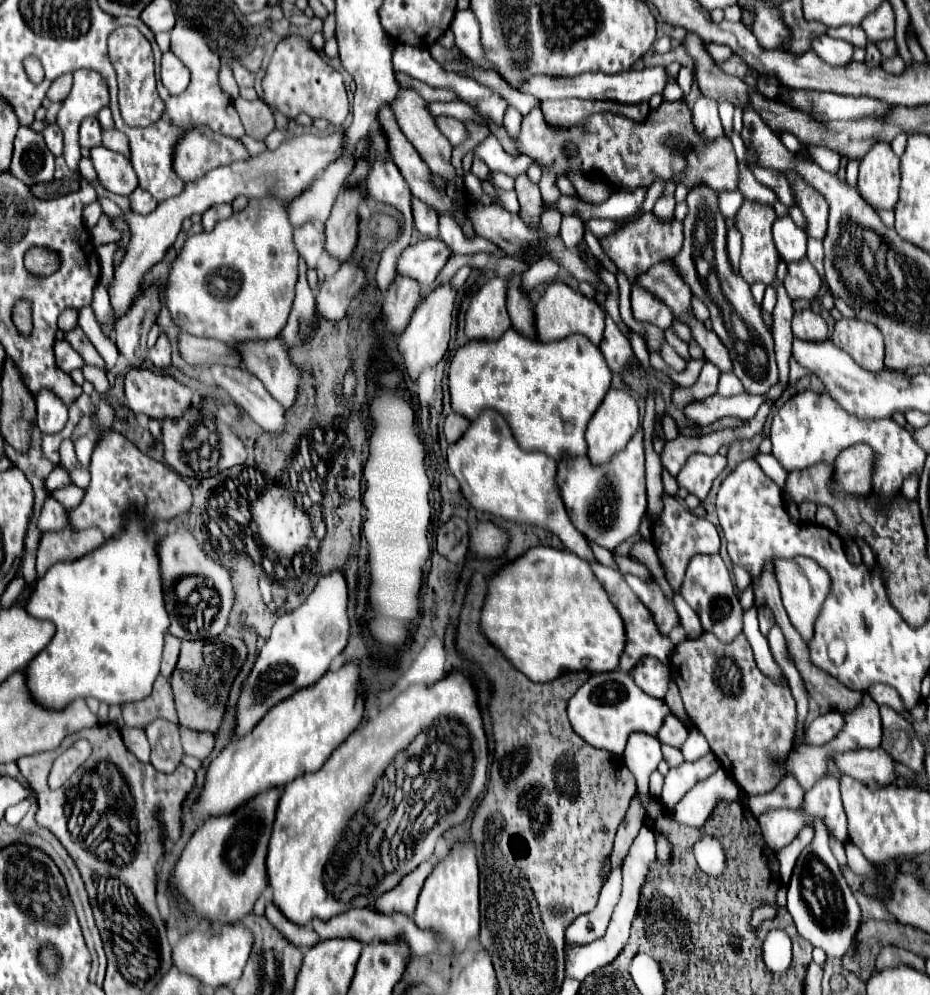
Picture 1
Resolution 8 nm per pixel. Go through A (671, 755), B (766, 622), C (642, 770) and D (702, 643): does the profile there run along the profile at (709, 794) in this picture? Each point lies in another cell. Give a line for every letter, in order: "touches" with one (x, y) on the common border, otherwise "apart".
A: apart
B: apart
C: apart
D: touches (733, 779)

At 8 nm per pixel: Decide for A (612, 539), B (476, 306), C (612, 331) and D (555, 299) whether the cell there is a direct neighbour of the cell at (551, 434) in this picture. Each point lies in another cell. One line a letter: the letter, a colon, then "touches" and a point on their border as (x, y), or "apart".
A: touches (571, 456)
B: touches (491, 341)
C: touches (605, 360)
D: touches (568, 336)

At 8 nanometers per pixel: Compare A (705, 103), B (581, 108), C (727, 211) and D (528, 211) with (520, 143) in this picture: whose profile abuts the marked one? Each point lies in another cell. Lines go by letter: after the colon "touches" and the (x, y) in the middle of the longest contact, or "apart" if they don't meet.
A: touches (699, 133)
B: touches (563, 125)
C: touches (727, 190)
D: touches (540, 193)

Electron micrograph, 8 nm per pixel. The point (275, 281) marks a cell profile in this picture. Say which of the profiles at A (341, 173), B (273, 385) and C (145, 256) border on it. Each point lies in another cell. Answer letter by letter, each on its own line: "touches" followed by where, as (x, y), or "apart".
A: touches (288, 216)
B: touches (255, 341)
C: touches (270, 195)

